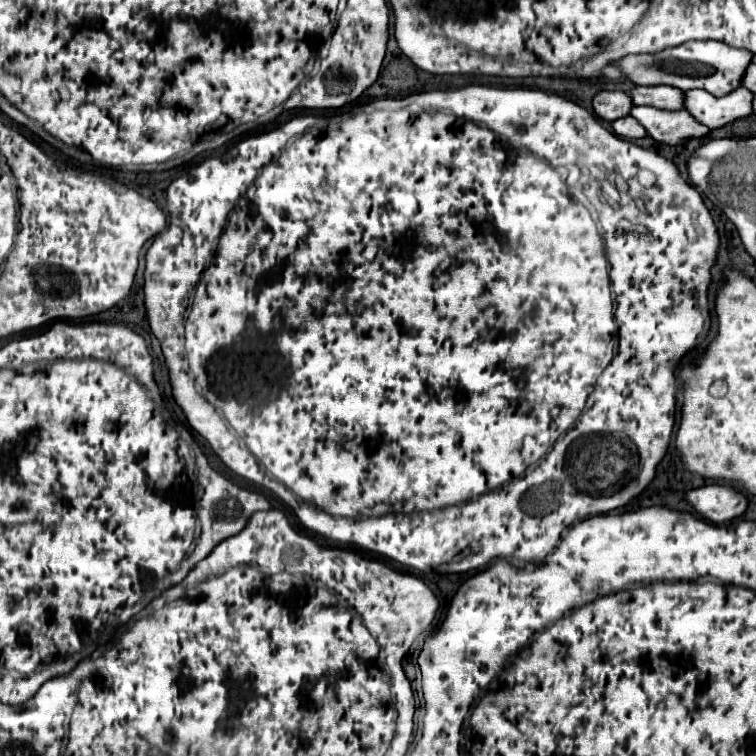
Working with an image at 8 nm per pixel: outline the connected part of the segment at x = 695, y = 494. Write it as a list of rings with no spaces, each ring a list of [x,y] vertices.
[[[707,484],[685,494],[685,500],[709,522],[723,524],[729,520],[739,518],[747,508],[747,498],[721,484]]]

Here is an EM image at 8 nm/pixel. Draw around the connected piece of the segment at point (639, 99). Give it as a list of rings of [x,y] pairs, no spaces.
[[[635,86],[629,92],[629,98],[637,106],[681,110],[681,90],[671,86]]]

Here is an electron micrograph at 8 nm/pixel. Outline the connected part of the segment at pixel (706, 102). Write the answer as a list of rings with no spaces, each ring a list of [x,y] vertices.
[[[735,88],[733,92],[717,98],[705,90],[687,90],[683,98],[685,110],[707,128],[721,128],[737,118],[751,114],[753,94],[747,88]]]

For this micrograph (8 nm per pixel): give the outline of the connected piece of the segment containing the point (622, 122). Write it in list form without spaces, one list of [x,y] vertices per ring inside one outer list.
[[[623,116],[623,118],[617,118],[613,122],[613,130],[617,136],[623,136],[627,140],[637,140],[637,138],[643,138],[647,132],[645,128],[633,118],[633,116]]]

